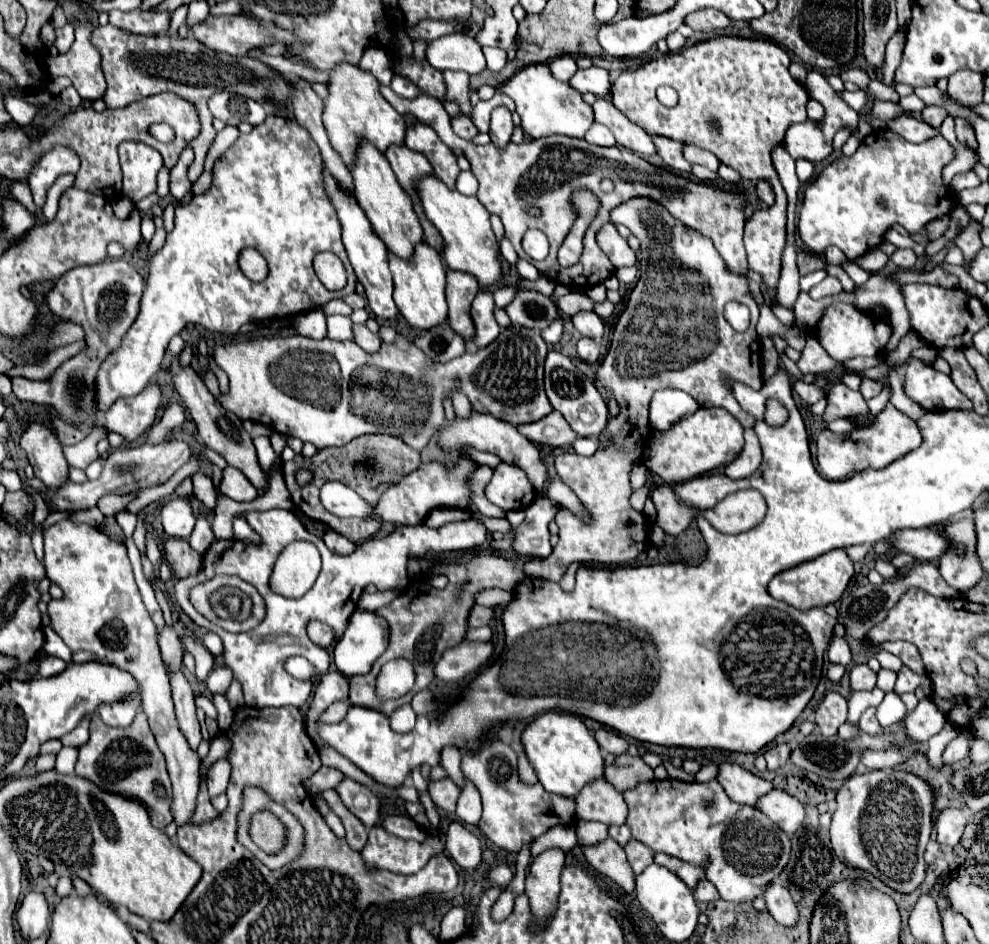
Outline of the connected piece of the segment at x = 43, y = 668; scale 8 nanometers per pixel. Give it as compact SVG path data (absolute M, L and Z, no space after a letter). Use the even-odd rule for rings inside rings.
M47 656L47 658L41 660L41 664L39 664L39 674L41 674L41 676L53 676L53 674L61 674L65 668L67 668L67 664L65 664L61 658Z

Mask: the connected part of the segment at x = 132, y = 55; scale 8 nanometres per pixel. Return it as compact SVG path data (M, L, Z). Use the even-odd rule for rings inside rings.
M97 26L93 30L93 44L103 56L103 74L107 80L107 92L103 100L107 102L107 108L125 108L131 102L143 100L147 96L171 90L177 96L191 100L201 116L201 134L197 140L189 142L195 150L195 162L189 168L189 180L197 182L197 178L203 174L203 162L209 152L209 146L215 140L215 128L213 128L213 115L208 108L208 100L217 92L233 92L233 94L245 94L257 102L289 102L293 92L293 82L285 80L281 74L277 74L271 66L261 62L255 56L229 56L221 52L213 52L205 48L199 40L191 38L171 38L171 36L135 36L123 30L117 30L115 26Z

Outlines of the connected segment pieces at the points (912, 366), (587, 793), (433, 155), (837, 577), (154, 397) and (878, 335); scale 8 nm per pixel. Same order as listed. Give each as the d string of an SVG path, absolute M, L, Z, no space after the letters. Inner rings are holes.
M909 358L905 368L905 394L929 412L971 410L973 404L963 396L947 374L933 370L919 358Z
M605 778L597 780L597 784L587 784L575 802L579 820L595 820L607 826L621 826L627 820L627 804L623 796L615 788L609 788Z
M415 122L413 126L409 126L407 130L407 140L405 144L415 150L421 152L423 156L427 156L427 160L431 162L435 176L447 184L447 188L455 190L455 180L459 176L459 166L457 166L457 158L453 154L453 150L441 142L441 138L437 136L437 132L423 124L423 122Z
M829 550L823 556L817 556L815 560L807 560L803 564L797 564L789 570L779 572L771 582L769 582L769 594L777 600L783 600L799 610L805 608L823 608L827 604L833 604L841 598L841 592L847 588L849 580L853 576L853 562L845 554L845 550Z
M149 384L149 388L133 396L133 400L117 400L117 404L113 404L113 408L105 414L103 426L107 432L123 436L125 442L139 442L155 422L159 400L159 386Z
M833 302L825 308L819 324L811 330L811 334L813 334L813 338L817 338L817 342L825 348L825 352L833 360L845 362L855 356L879 356L891 338L891 326L885 324L883 320L875 318L873 314L867 314L859 308L855 308L853 304Z

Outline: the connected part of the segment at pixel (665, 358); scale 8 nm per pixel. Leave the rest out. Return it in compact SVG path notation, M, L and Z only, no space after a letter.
M633 198L619 204L611 210L611 222L627 226L641 242L639 280L629 292L625 310L617 318L611 348L597 368L595 382L601 390L615 394L621 412L617 418L609 418L601 434L613 438L613 448L599 450L591 458L577 454L561 454L555 458L559 478L579 496L593 520L583 524L567 508L561 508L555 518L559 542L551 556L525 562L525 574L553 582L559 582L567 566L575 560L629 564L647 548L649 524L647 518L629 504L629 472L633 464L641 460L643 444L649 436L649 400L657 388L685 390L699 406L721 406L729 410L743 428L753 428L757 420L739 406L727 380L743 382L755 390L763 386L759 368L761 342L755 332L759 310L753 310L753 324L747 332L733 330L723 318L723 308L731 300L757 306L749 292L747 276L731 272L707 236L669 216L667 208L651 198Z

